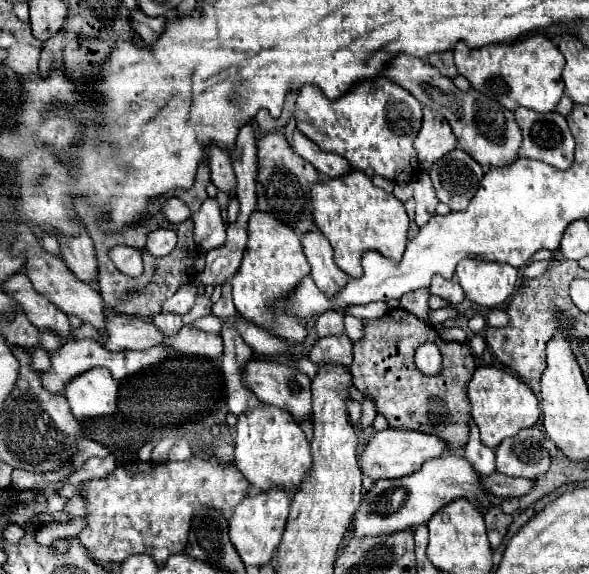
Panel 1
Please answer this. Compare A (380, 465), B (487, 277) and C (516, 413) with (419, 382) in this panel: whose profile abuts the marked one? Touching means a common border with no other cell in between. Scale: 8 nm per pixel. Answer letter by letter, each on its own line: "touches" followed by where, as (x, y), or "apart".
A: touches (422, 433)
B: apart
C: touches (467, 395)

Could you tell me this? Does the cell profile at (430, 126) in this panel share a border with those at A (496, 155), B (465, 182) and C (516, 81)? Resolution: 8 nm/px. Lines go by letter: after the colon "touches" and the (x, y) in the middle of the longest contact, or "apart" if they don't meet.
A: touches (447, 121)
B: touches (441, 157)
C: apart

